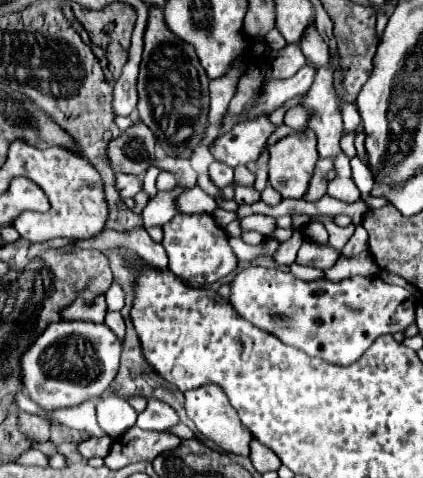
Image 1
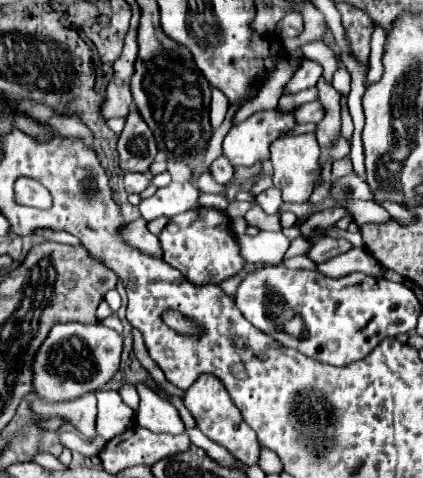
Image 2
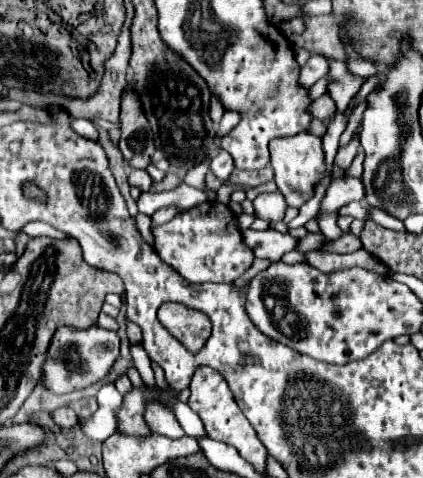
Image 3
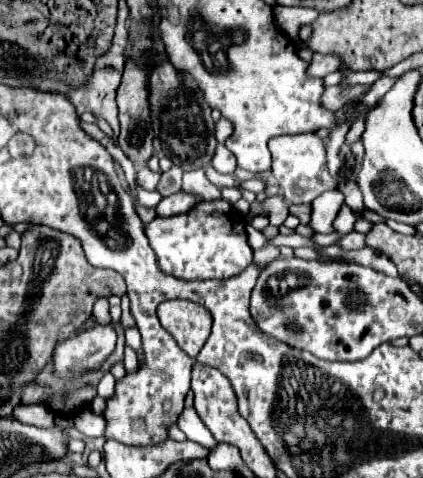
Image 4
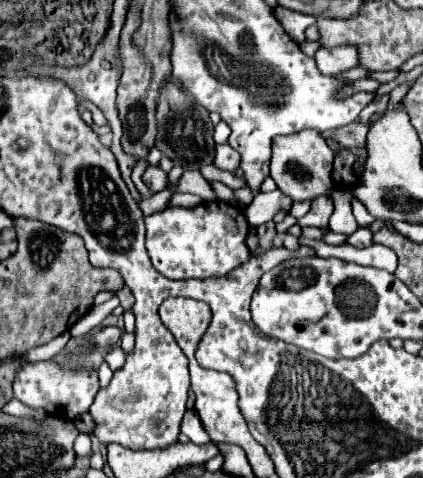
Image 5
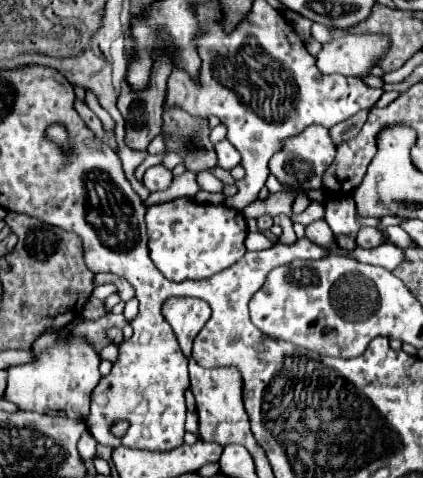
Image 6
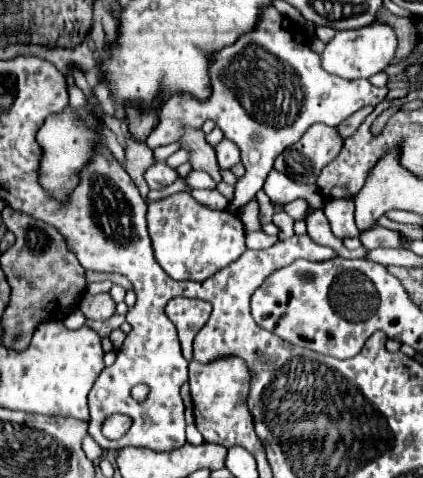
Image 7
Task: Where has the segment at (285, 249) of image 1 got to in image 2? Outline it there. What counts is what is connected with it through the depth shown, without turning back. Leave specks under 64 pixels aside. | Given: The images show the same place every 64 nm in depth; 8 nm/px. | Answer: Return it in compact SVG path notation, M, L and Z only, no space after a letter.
M296 238L296 240L292 240L292 244L290 244L290 248L288 248L288 252L286 252L286 258L290 258L290 256L296 256L296 254L306 254L310 250L310 242L306 240L306 238Z

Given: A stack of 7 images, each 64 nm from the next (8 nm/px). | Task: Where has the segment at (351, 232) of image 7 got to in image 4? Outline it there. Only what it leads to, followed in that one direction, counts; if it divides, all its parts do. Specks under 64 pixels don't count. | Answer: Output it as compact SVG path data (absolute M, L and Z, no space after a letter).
M342 204L340 212L338 212L336 220L334 220L334 230L336 230L340 236L350 234L350 232L354 230L354 222L356 222L356 218L354 218L350 206L348 206L348 204Z

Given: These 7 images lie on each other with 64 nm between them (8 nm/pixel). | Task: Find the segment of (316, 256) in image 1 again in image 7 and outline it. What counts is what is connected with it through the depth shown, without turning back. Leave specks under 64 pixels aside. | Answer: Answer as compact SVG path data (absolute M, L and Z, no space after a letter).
M374 226L368 232L360 234L360 240L368 250L374 250L374 248L398 248L398 250L402 250L404 248L402 234L396 230L390 230L390 228L382 228L382 226Z

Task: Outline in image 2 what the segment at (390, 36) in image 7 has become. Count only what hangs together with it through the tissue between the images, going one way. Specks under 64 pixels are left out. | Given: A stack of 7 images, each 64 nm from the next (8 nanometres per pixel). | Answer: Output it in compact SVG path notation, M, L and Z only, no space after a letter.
M304 60L300 64L300 68L296 70L296 74L290 78L290 82L286 84L286 92L296 94L300 90L306 90L310 86L316 86L316 82L322 76L322 66L316 60Z

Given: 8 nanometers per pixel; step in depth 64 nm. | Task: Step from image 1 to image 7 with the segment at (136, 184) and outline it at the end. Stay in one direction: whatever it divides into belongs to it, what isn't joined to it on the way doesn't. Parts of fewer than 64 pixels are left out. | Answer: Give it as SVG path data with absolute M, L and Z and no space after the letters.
M156 162L152 168L148 168L148 172L144 176L146 176L146 182L150 188L162 188L162 186L176 182L178 172L174 168L170 168L166 162Z

